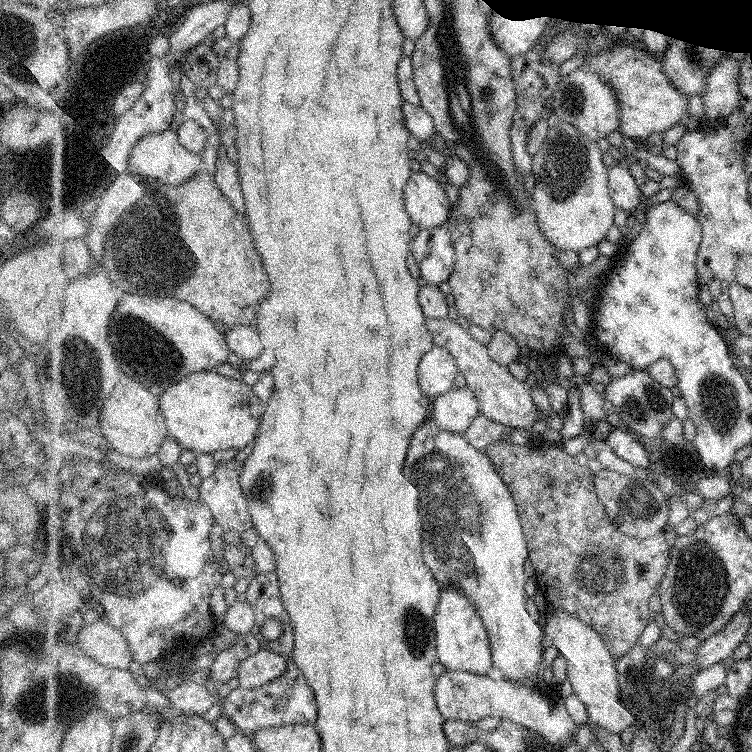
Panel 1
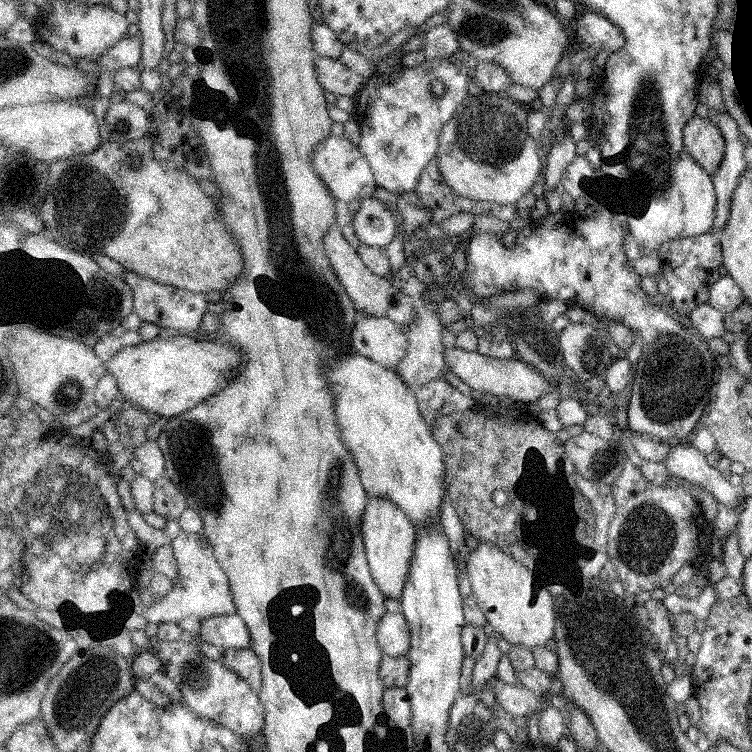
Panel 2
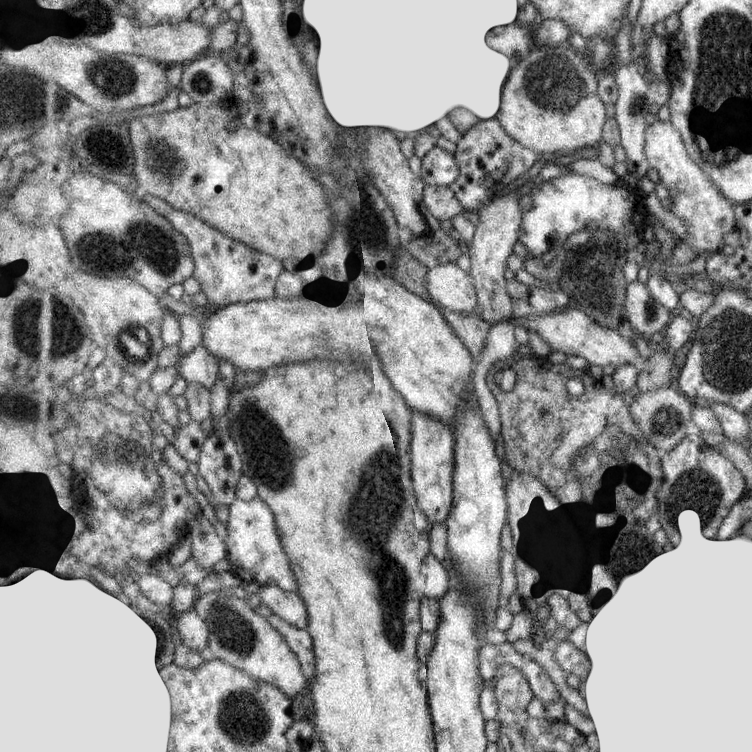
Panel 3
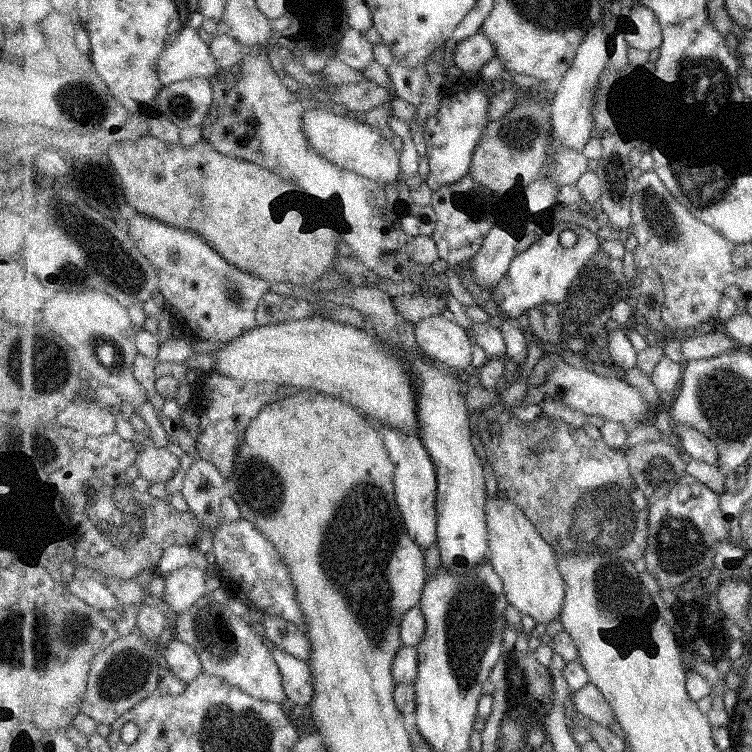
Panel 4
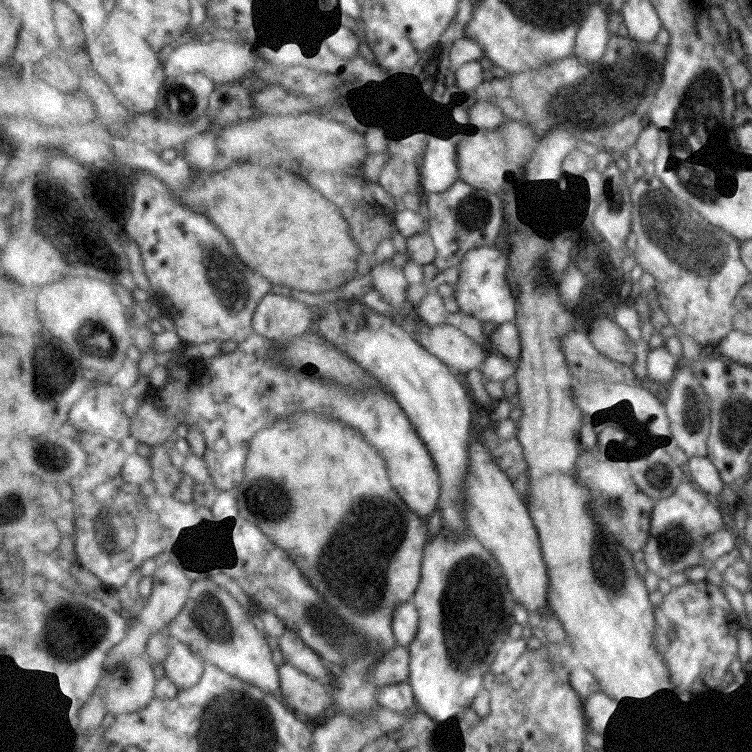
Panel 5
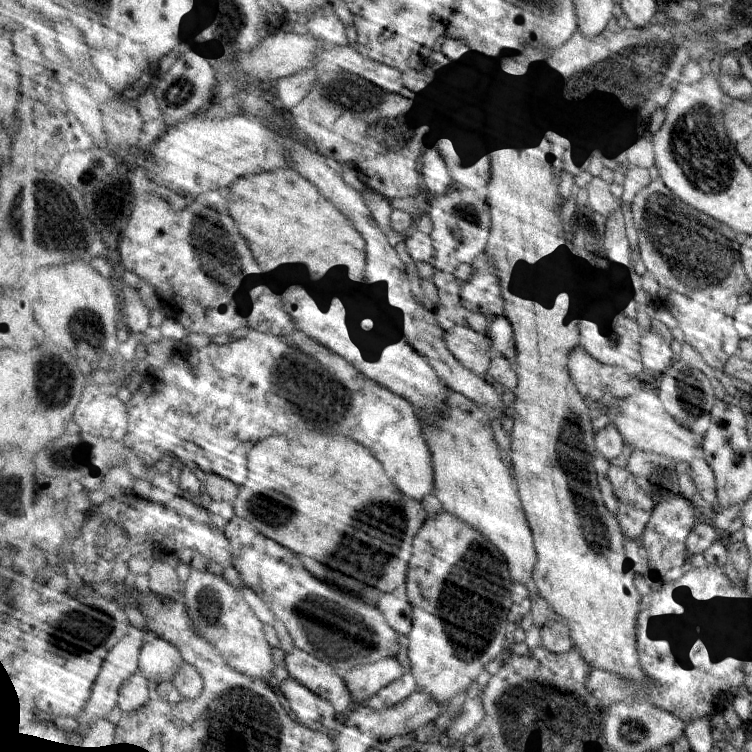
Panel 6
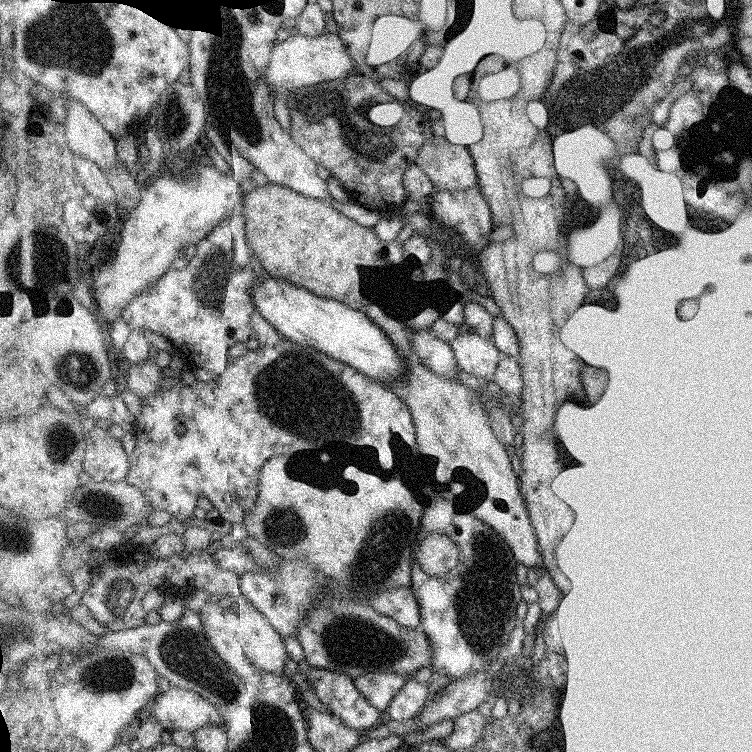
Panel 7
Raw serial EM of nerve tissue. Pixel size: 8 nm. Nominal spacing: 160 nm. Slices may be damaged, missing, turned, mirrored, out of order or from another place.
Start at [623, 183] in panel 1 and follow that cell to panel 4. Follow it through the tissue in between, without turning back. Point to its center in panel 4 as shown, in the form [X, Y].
[697, 262]

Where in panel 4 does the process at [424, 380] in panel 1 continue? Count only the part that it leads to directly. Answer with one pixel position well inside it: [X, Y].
[443, 341]

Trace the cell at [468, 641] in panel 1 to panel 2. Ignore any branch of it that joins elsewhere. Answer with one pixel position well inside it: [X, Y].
[390, 536]

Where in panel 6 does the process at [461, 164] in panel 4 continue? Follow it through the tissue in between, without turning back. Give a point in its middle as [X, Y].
[436, 174]

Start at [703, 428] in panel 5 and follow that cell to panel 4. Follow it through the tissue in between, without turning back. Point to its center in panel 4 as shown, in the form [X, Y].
[700, 448]

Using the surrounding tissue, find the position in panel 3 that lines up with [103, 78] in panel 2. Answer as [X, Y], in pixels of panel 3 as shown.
[185, 37]

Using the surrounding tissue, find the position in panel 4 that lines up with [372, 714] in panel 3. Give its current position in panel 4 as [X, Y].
[363, 734]

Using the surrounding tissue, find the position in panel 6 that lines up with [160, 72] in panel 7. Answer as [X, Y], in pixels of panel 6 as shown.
[167, 26]

